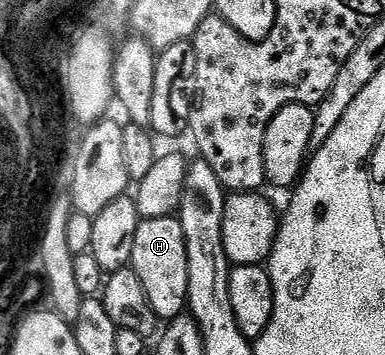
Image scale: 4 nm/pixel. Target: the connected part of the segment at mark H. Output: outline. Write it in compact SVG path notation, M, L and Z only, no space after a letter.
M177 215L143 220L139 224L129 267L140 278L144 294L148 294L148 302L152 302L152 310L156 310L159 321L175 320L187 311L188 250L182 222Z

